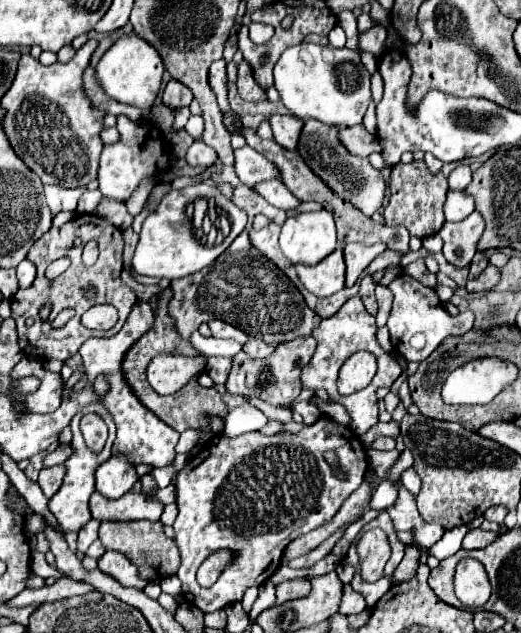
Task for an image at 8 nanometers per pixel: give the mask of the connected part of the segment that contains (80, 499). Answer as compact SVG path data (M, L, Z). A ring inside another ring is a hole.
M101 401L91 403L91 405L87 405L85 409L95 409L95 413L99 413L99 415L105 419L105 423L109 425L109 439L107 439L101 453L93 453L89 447L85 447L85 441L83 441L83 435L81 435L81 429L79 429L81 413L77 413L77 415L73 417L73 421L71 421L73 443L71 443L71 445L73 445L75 453L65 461L67 473L65 473L63 485L61 485L61 489L59 489L59 491L51 497L51 501L49 501L49 509L51 509L51 513L57 517L57 521L59 521L59 525L63 527L65 533L71 533L71 531L77 533L77 531L79 531L83 525L87 525L87 521L91 519L91 513L89 513L89 497L91 497L91 493L95 491L95 471L97 471L97 467L99 467L101 463L105 463L105 461L111 457L111 445L113 445L115 440L115 423L113 423L109 411L101 405Z

